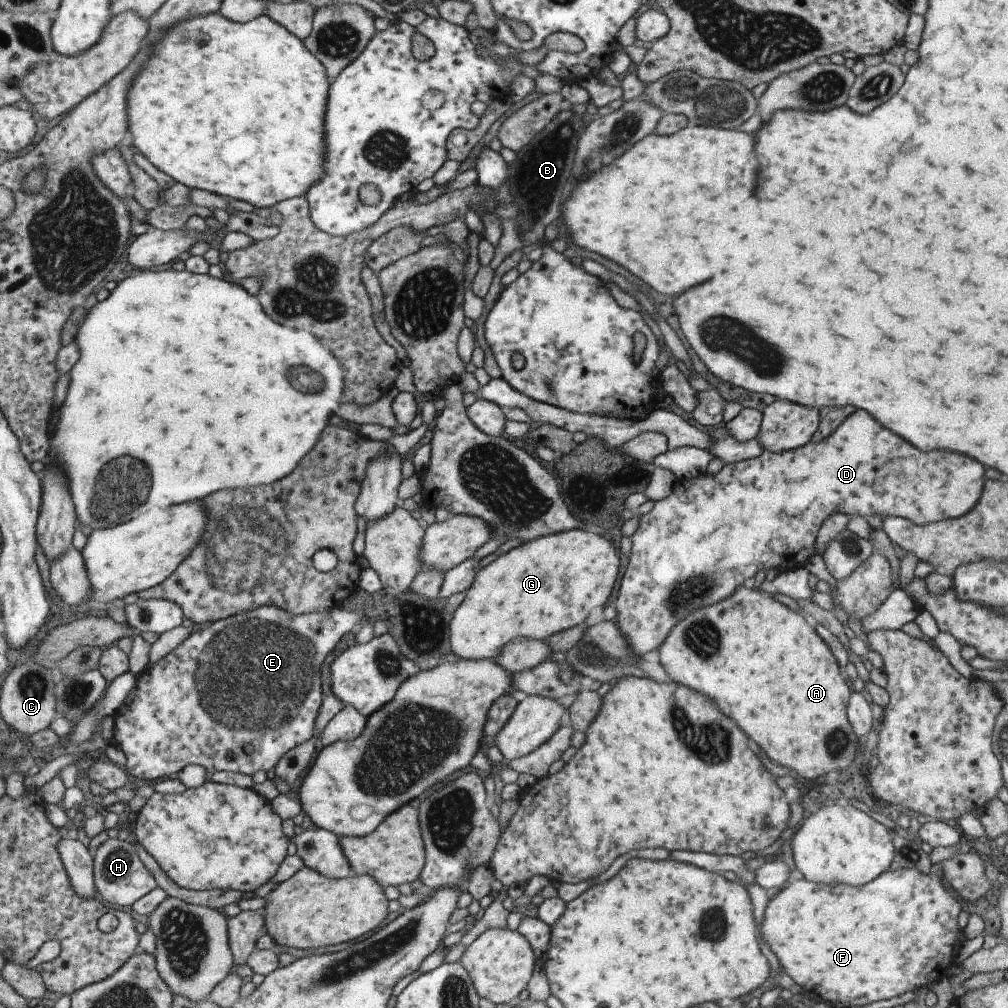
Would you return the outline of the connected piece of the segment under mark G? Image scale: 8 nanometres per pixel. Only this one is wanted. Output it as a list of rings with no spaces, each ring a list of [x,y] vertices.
[[[582,527],[519,544],[474,574],[469,588],[463,592],[463,600],[452,612],[449,621],[449,650],[465,660],[493,660],[505,644],[527,636],[523,632],[531,632],[528,638],[544,641],[551,634],[565,628],[583,626],[589,610],[605,607],[617,580],[617,570],[619,559],[613,545],[601,533],[596,535]]]

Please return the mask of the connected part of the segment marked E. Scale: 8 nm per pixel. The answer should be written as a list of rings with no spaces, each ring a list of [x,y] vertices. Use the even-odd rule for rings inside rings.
[[[263,605],[249,612],[243,612],[232,618],[222,618],[213,621],[201,632],[190,633],[182,643],[159,659],[153,666],[144,668],[140,674],[135,675],[134,686],[119,708],[113,715],[113,742],[119,745],[126,758],[122,767],[127,774],[139,780],[157,780],[163,776],[175,776],[179,770],[188,764],[197,764],[203,770],[211,774],[215,770],[227,770],[227,772],[239,772],[251,776],[256,770],[267,771],[273,768],[275,763],[291,747],[300,745],[303,741],[311,739],[314,732],[314,718],[321,700],[321,683],[319,681],[319,668],[321,662],[331,650],[335,643],[346,632],[355,631],[367,621],[367,616],[361,611],[342,611],[340,606],[334,606],[329,611],[320,613],[309,613],[306,615],[294,615],[275,605]]]

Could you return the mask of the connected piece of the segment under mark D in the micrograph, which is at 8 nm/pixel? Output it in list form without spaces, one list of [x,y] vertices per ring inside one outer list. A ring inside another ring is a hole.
[[[855,410],[851,416],[847,416],[847,418],[843,420],[843,424],[839,424],[839,428],[835,428],[835,430],[823,440],[813,443],[809,441],[799,448],[788,451],[771,452],[763,449],[755,458],[723,464],[719,472],[713,476],[701,473],[689,480],[676,480],[673,483],[672,491],[669,493],[669,496],[655,501],[653,508],[640,516],[637,528],[630,536],[631,552],[628,556],[625,572],[621,578],[619,590],[617,590],[617,596],[615,596],[614,607],[616,614],[613,622],[616,623],[619,632],[623,635],[633,655],[637,656],[644,652],[653,651],[663,642],[663,639],[668,635],[671,627],[680,618],[688,615],[688,612],[692,610],[713,604],[717,602],[717,600],[732,595],[735,588],[741,585],[748,585],[757,570],[764,570],[766,572],[770,568],[775,568],[788,571],[789,569],[796,569],[803,566],[807,559],[815,552],[814,544],[820,524],[823,522],[823,519],[832,512],[846,514],[851,517],[861,516],[863,519],[876,513],[891,515],[894,517],[907,518],[909,522],[916,525],[923,524],[923,522],[932,523],[933,520],[939,521],[939,518],[943,518],[943,516],[941,516],[941,504],[937,504],[937,500],[941,500],[941,498],[937,498],[937,496],[941,496],[941,494],[939,494],[939,486],[945,488],[949,482],[951,482],[951,486],[953,486],[955,476],[957,476],[959,482],[961,482],[961,480],[963,480],[963,484],[973,482],[973,484],[977,484],[977,488],[979,488],[979,484],[981,484],[981,480],[983,480],[983,468],[981,468],[981,464],[977,464],[977,460],[971,460],[971,458],[967,458],[967,456],[953,454],[953,452],[941,452],[941,450],[937,450],[937,452],[921,454],[917,448],[913,448],[911,444],[907,444],[903,438],[899,438],[899,436],[891,434],[889,430],[881,428],[865,410]],[[875,462],[877,462],[877,464],[885,464],[885,466],[887,466],[885,472],[883,472],[881,468],[875,470]]]

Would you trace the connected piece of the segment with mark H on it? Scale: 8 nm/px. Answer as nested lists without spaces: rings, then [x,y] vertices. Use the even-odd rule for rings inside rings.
[[[117,837],[108,838],[98,846],[92,856],[92,875],[94,890],[99,892],[104,900],[113,906],[130,906],[134,900],[147,894],[155,884],[154,876],[145,868],[136,855],[132,844]]]

